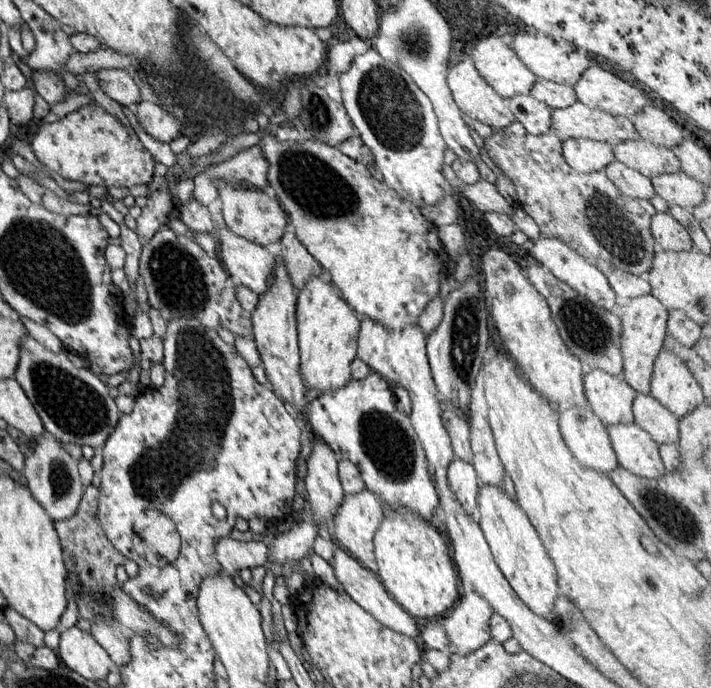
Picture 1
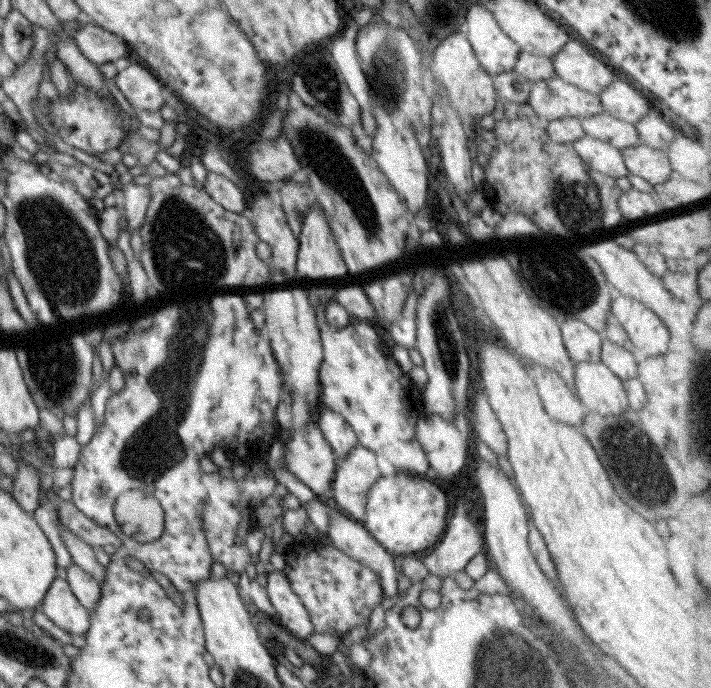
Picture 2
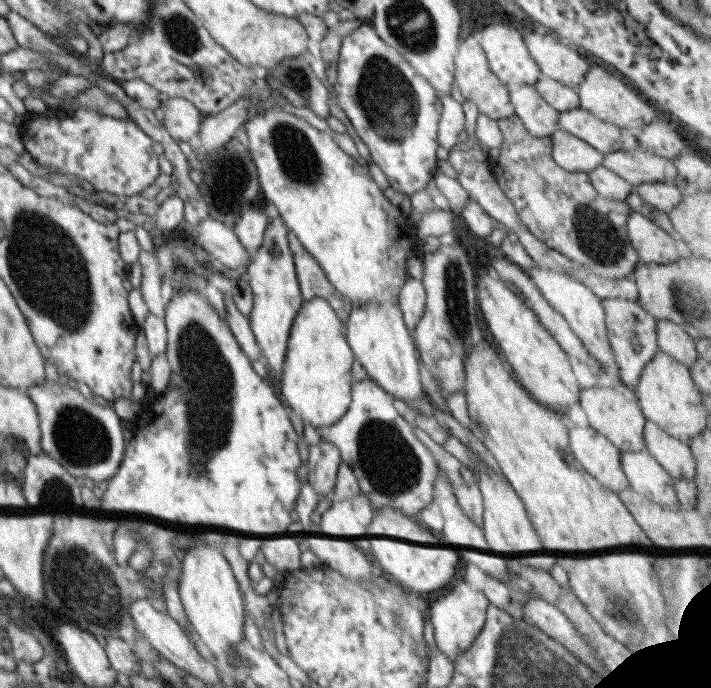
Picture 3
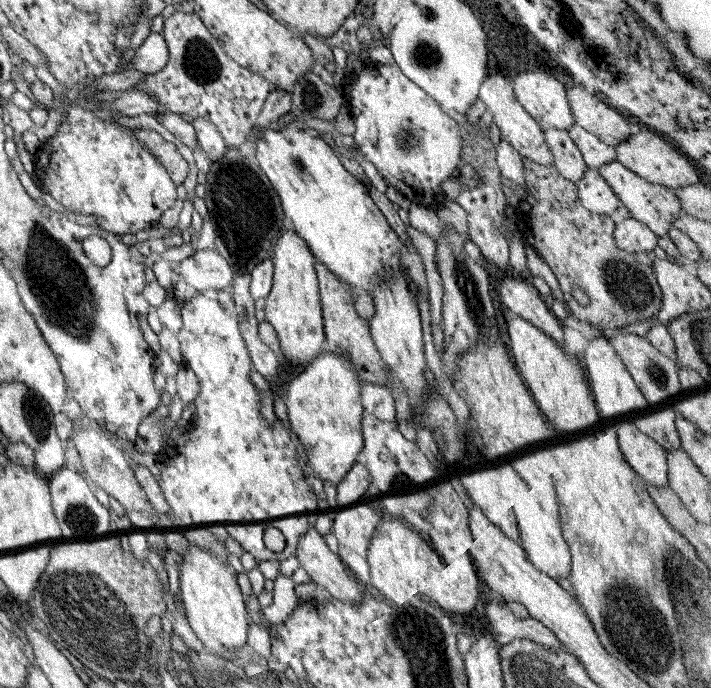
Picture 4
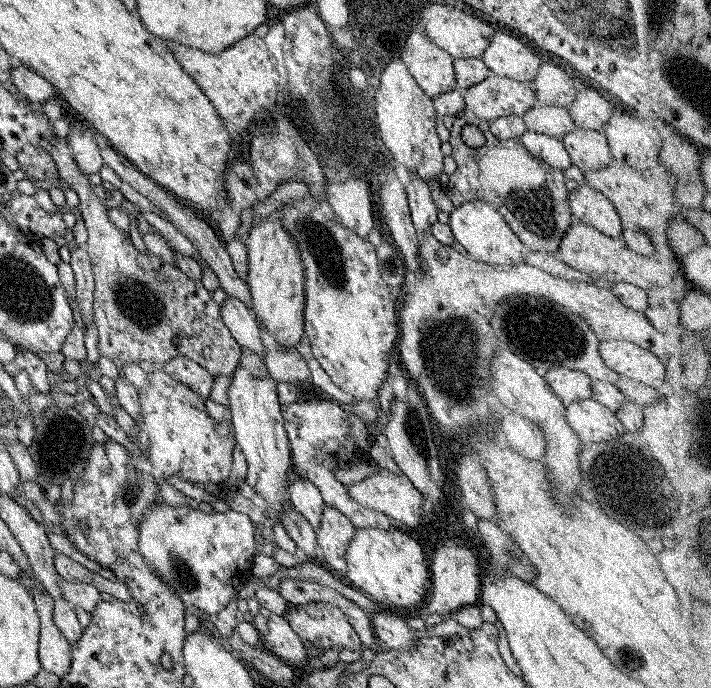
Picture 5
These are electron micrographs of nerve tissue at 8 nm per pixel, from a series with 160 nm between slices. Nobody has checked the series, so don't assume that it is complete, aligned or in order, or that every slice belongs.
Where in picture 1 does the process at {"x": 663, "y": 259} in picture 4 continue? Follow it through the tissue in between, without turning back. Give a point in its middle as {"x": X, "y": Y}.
{"x": 669, "y": 236}

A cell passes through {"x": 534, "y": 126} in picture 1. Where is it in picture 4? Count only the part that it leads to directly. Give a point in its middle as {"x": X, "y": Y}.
{"x": 568, "y": 161}

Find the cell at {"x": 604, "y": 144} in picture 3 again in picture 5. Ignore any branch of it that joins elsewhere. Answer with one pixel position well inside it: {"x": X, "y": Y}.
{"x": 494, "y": 97}

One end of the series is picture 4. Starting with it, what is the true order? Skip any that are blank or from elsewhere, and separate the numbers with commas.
4, 3, 1, 2, 5

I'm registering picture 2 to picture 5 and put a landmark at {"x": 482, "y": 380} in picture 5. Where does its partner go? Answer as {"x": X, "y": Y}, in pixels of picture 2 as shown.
{"x": 512, "y": 337}

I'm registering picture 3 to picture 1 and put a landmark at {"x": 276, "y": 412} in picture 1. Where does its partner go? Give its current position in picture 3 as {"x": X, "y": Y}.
{"x": 278, "y": 430}

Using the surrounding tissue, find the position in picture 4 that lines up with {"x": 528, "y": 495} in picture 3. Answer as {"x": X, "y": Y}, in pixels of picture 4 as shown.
{"x": 557, "y": 497}

